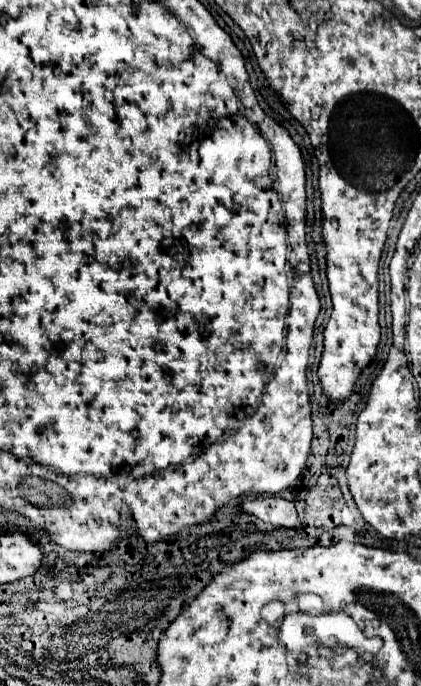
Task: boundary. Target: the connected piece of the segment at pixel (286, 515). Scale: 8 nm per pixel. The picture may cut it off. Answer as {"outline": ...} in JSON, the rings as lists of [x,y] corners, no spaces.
{"outline":[[[265,496],[265,498],[247,498],[241,504],[243,512],[259,516],[263,522],[281,526],[281,528],[295,528],[299,524],[297,510],[293,502],[283,500],[279,496]]]}

